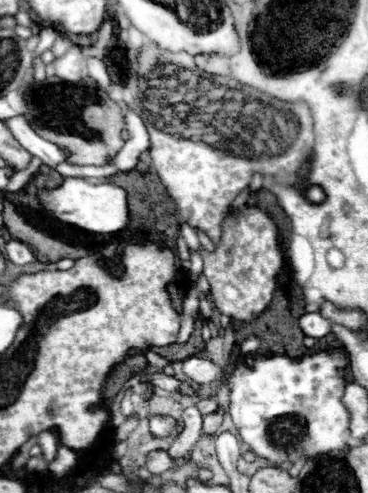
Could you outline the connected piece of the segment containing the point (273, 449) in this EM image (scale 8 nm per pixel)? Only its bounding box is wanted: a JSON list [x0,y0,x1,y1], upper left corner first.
[182,350,350,466]

